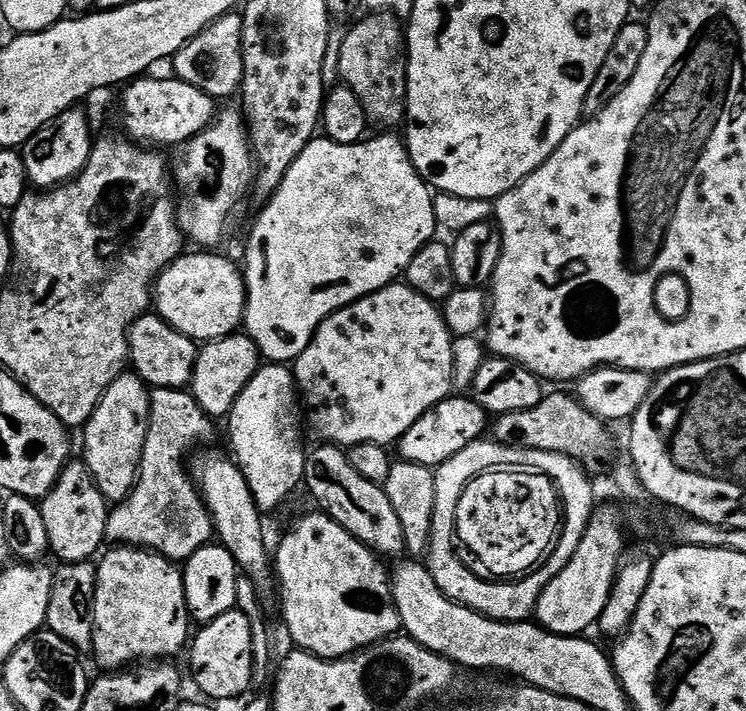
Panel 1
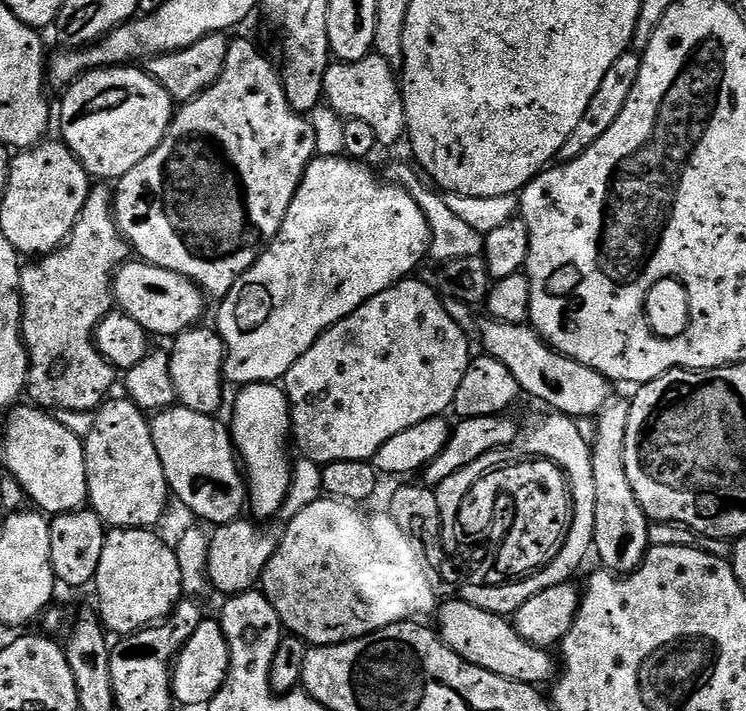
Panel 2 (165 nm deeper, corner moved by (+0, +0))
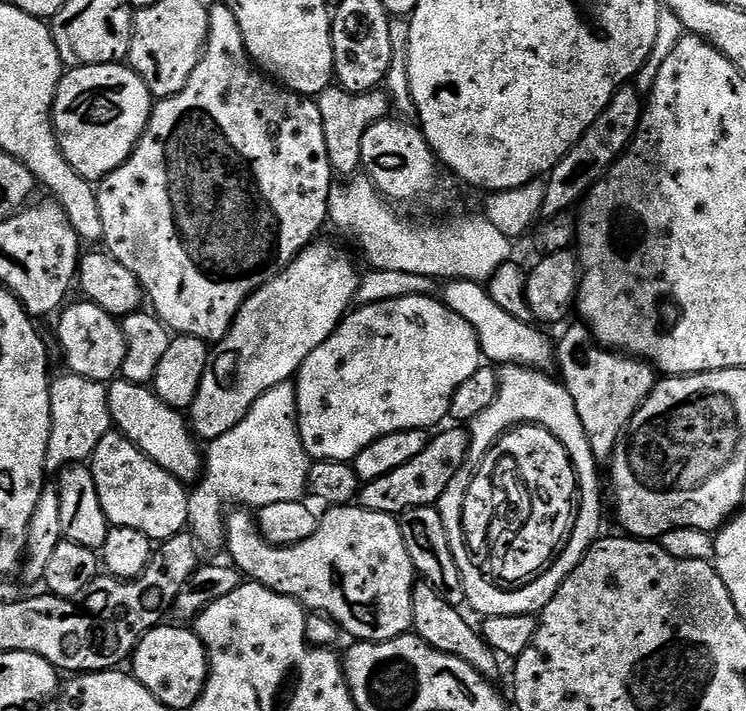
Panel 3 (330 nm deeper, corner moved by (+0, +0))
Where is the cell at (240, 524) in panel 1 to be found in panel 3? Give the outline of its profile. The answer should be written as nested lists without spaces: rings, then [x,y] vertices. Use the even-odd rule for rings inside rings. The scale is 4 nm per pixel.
[[[117,378],[107,385],[109,410],[115,431],[146,453],[162,470],[181,482],[199,481],[204,467],[201,445],[183,411],[166,406],[151,387]]]

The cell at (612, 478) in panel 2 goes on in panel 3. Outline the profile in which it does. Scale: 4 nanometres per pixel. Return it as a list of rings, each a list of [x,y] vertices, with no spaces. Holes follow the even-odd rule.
[[[580,322],[565,330],[560,344],[558,340],[554,360],[558,368],[560,364],[559,379],[564,389],[570,398],[574,398],[574,406],[578,409],[578,418],[582,418],[582,430],[586,430],[594,458],[597,462],[611,461],[612,451],[632,421],[632,415],[656,387],[657,373],[651,364],[639,358],[597,344],[592,333]]]

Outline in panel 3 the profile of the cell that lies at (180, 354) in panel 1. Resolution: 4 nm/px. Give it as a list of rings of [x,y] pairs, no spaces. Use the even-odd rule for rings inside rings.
[[[69,303],[59,313],[60,321],[56,324],[56,340],[68,363],[67,371],[82,378],[111,382],[123,373],[126,362],[126,338],[121,321],[96,304],[79,303]]]

